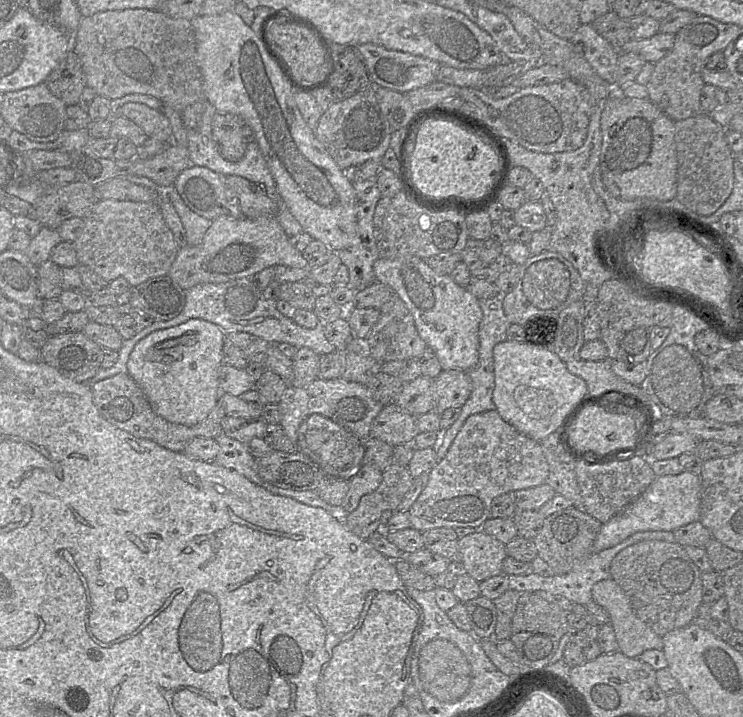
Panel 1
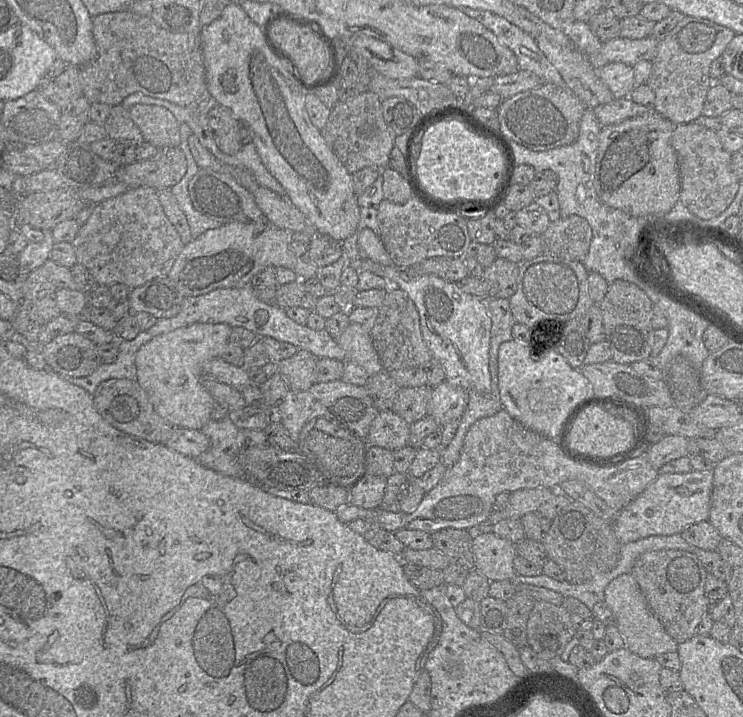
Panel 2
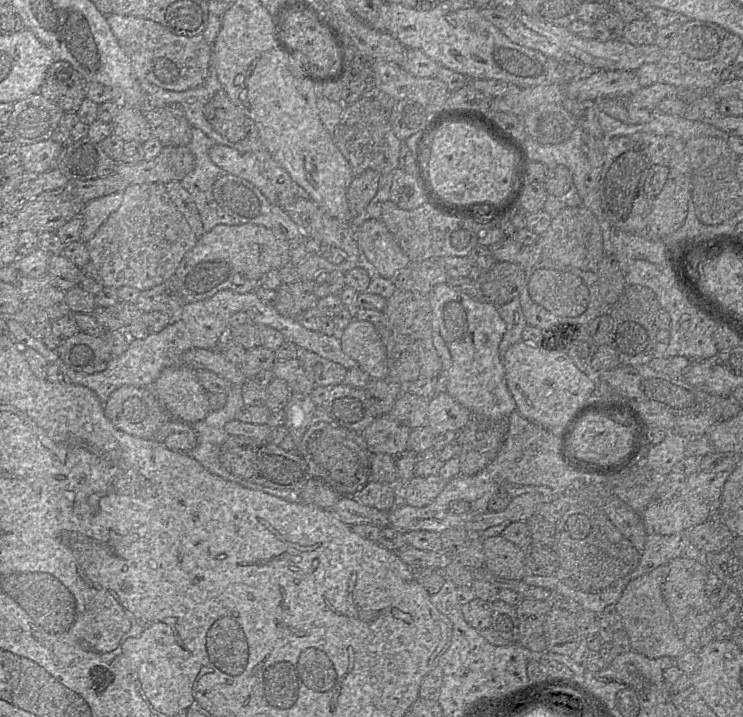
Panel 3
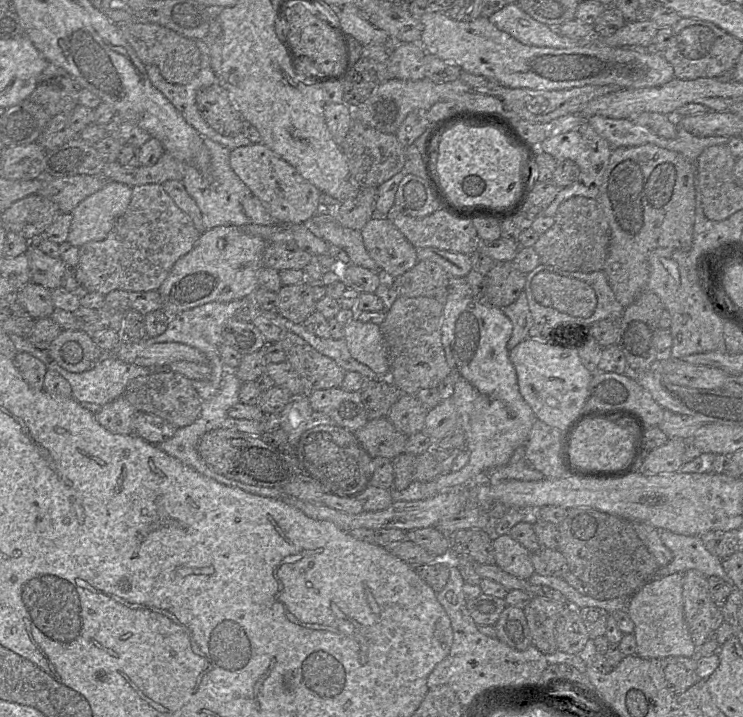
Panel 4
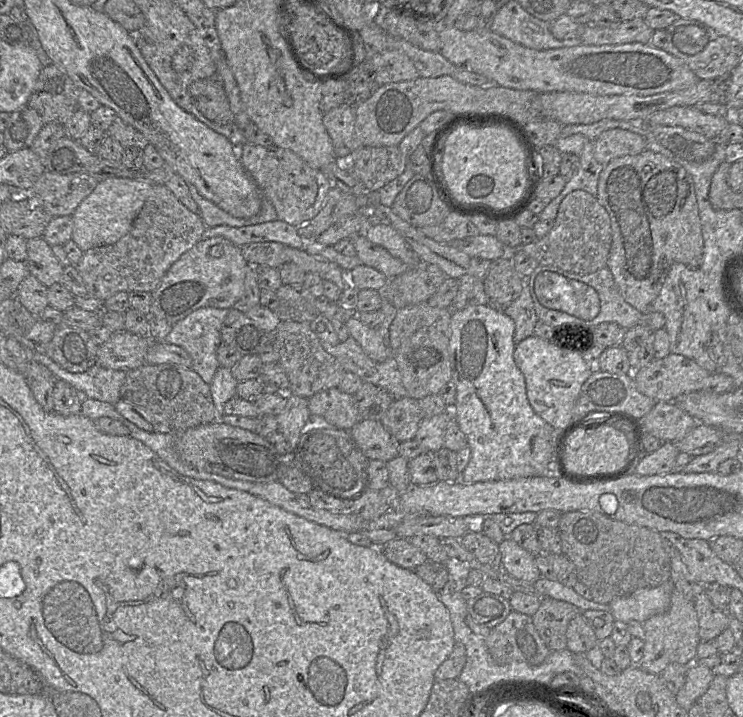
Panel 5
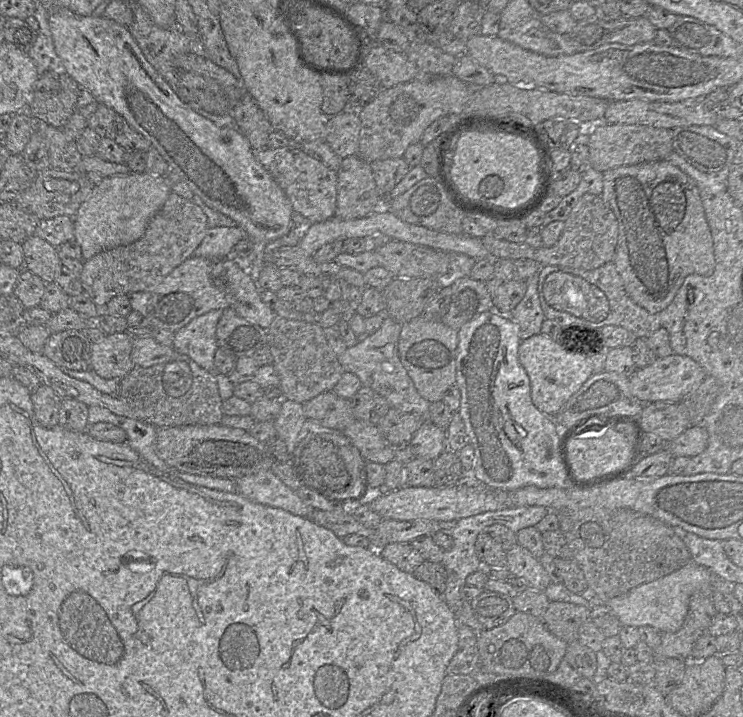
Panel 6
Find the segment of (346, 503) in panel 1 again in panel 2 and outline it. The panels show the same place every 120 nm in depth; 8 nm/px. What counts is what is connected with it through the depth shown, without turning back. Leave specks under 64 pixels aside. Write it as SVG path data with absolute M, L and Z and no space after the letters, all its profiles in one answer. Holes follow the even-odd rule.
M366 474L358 482L348 488L348 505L365 509L380 508L386 488L387 478Z

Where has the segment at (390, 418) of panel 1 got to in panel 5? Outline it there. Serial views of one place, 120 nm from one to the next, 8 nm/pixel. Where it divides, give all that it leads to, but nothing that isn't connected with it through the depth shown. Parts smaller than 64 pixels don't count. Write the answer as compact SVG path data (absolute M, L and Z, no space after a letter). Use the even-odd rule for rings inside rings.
M360 420L349 433L369 460L387 463L399 455L400 443L387 431L381 421Z

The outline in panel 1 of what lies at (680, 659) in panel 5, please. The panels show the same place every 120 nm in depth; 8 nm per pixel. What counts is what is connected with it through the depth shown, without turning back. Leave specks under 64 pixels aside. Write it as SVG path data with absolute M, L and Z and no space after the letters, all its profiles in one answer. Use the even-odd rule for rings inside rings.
M612 578L593 586L592 600L607 610L618 651L629 658L638 658L646 650L662 650L662 637L636 616L628 597Z

